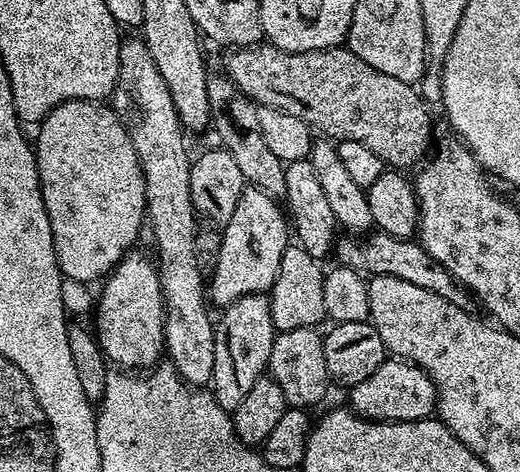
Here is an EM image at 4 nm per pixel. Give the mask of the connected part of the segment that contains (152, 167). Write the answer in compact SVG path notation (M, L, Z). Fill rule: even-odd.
M121 39L118 78L110 106L118 114L126 134L130 134L130 142L134 142L144 171L146 224L149 229L152 227L152 240L156 243L154 263L160 273L160 292L164 295L167 359L187 384L211 385L216 330L214 316L208 313L206 303L206 276L194 250L198 217L190 198L192 160L184 145L186 132L174 110L174 98L170 98L170 90L166 82L162 82L162 74L158 74L158 66L154 66L154 58L150 58L143 39Z

